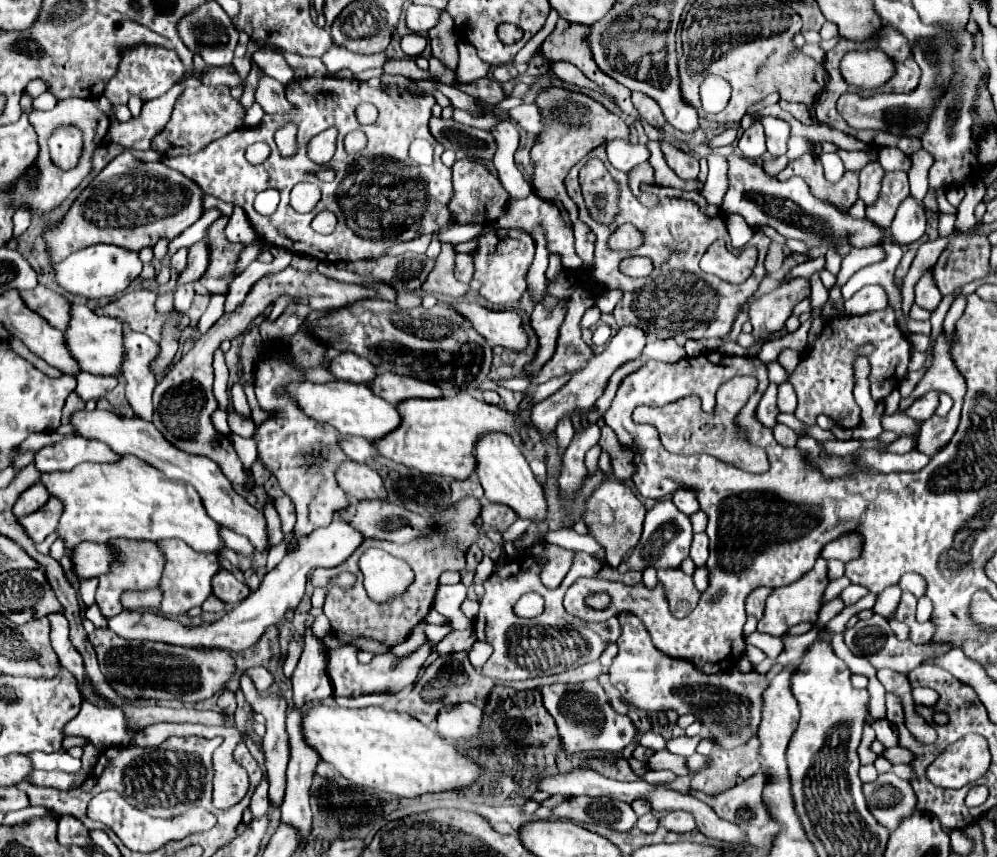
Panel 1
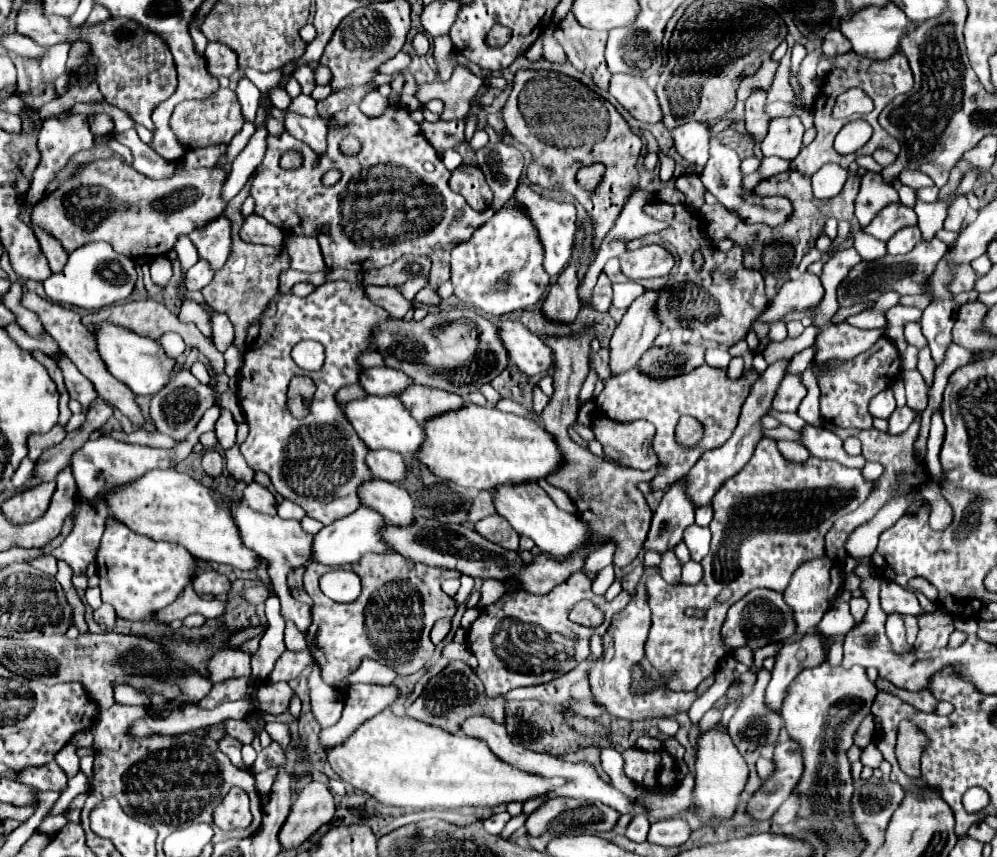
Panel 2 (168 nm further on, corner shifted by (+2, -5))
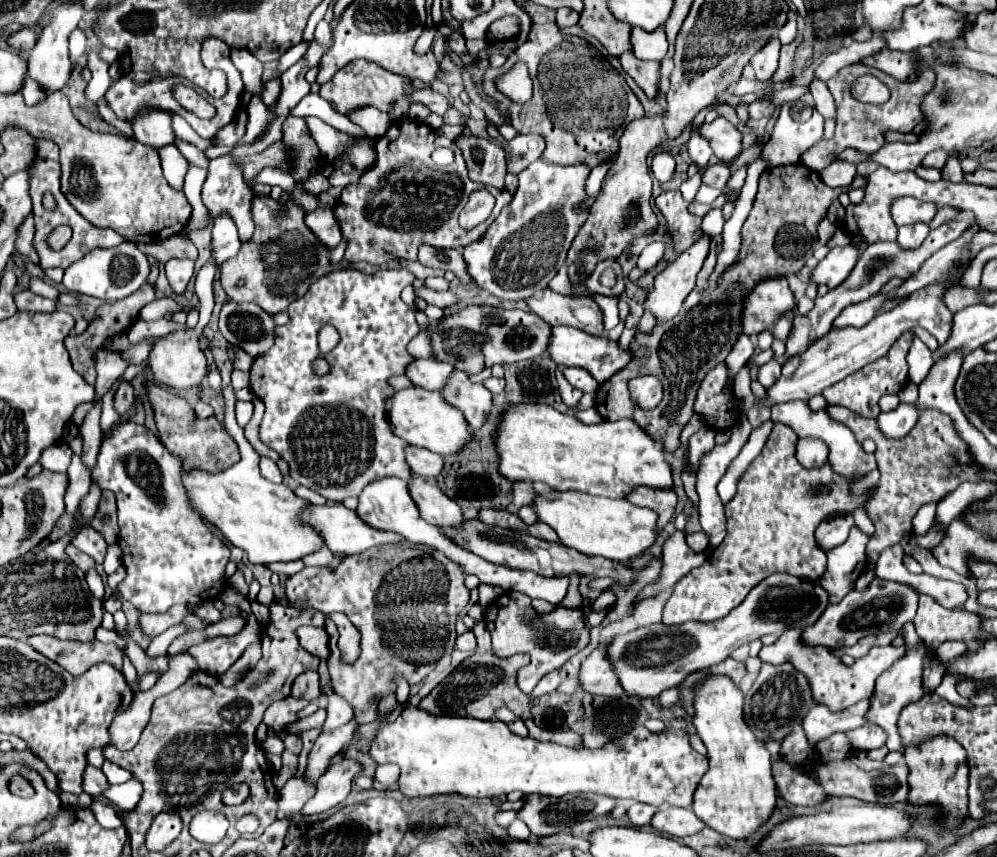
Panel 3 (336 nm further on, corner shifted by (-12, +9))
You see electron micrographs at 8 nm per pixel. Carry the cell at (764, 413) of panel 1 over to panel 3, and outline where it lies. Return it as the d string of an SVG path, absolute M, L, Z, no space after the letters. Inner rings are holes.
M964 220L946 222L938 230L932 230L930 236L926 238L926 242L920 248L916 248L916 250L902 250L902 248L898 248L896 242L876 242L876 244L866 246L866 250L862 252L858 264L854 266L852 274L844 280L844 284L840 284L838 288L830 290L826 296L816 298L816 306L808 314L804 314L804 316L796 314L794 316L792 330L790 330L790 336L786 340L786 356L794 356L794 352L802 352L802 348L806 348L806 344L810 344L810 340L814 340L814 336L822 336L822 332L828 332L832 328L832 322L838 316L838 312L842 312L842 308L874 296L874 292L880 292L880 288L892 276L898 276L898 278L904 280L906 276L914 274L924 264L924 260L928 260L942 246L946 246L952 240L960 238L968 228L970 228L970 222L964 222Z

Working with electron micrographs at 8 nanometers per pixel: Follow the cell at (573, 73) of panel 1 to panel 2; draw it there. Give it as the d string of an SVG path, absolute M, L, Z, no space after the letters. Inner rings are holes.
M554 38L544 40L544 58L550 64L566 64L566 54L564 54L562 46Z

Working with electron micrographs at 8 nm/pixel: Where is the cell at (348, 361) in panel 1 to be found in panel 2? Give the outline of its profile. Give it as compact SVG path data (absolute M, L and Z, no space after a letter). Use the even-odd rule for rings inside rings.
M368 368L360 372L360 386L368 394L400 394L404 386L412 384L412 380L406 374L400 374L400 370L392 368Z

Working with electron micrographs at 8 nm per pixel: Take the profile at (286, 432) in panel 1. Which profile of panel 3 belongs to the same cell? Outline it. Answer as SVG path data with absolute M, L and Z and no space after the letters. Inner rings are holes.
M346 268L330 272L330 276L316 280L302 298L290 304L288 314L292 316L292 322L278 326L274 348L266 352L266 356L254 360L250 390L266 404L260 438L290 464L290 476L354 476L354 496L358 496L370 480L382 476L398 476L402 480L412 478L404 454L410 444L392 432L386 414L386 400L394 396L388 378L406 372L408 364L414 360L406 346L420 332L414 310L400 298L402 288L412 282L414 274L408 270L378 270L376 274L364 274L356 268ZM326 324L332 324L338 330L340 342L326 354L332 372L328 376L316 376L310 364L318 356L320 326Z

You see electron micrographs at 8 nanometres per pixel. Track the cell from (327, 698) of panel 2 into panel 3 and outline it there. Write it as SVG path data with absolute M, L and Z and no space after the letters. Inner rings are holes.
M328 686L324 688L324 692L328 694L328 718L324 722L324 728L326 730L332 730L332 728L338 728L338 726L344 726L352 720L352 708L350 704L346 704L346 700L342 700L340 696L336 696L336 692Z

